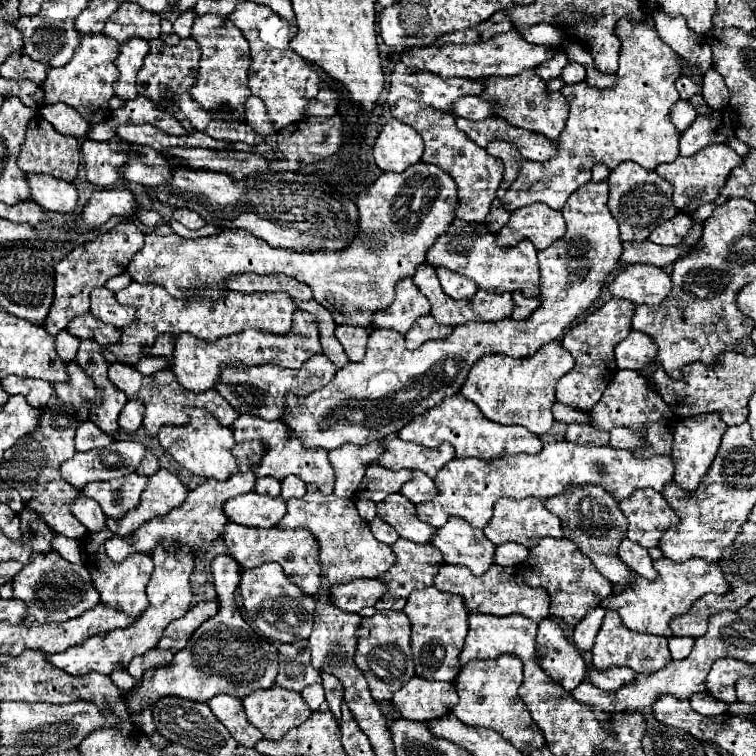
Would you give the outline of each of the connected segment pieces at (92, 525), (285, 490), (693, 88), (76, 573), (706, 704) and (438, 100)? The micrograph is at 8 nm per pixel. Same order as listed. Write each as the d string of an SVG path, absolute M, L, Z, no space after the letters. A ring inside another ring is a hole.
M79 495L77 499L73 499L73 503L71 503L71 513L73 513L91 533L105 529L105 515L103 515L101 507L99 507L95 501L91 501L89 497L85 497L85 495Z
M289 475L281 481L281 497L285 501L295 499L295 497L303 497L303 495L305 495L305 483L299 477Z
M683 75L683 77L679 77L677 79L677 91L679 91L679 95L681 95L681 99L691 99L693 95L697 95L697 93L701 93L701 87L699 87L699 83L695 83L691 77L687 77L687 75Z
M55 551L47 555L31 555L31 561L13 579L13 599L27 603L27 615L23 625L35 623L59 623L83 615L87 609L99 603L99 591L93 587L91 575L83 565L73 565L65 561Z
M699 693L699 695L693 695L689 699L691 707L701 713L701 715L723 715L727 713L727 703L721 703L717 701L715 697L711 697L709 693Z
M395 73L391 89L387 93L387 103L395 105L399 97L407 97L413 101L421 101L433 109L451 111L451 103L465 95L479 95L483 87L483 79L441 79L435 73Z

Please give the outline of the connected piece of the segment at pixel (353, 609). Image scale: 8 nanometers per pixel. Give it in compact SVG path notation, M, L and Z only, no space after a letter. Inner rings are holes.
M355 579L331 587L331 603L345 613L359 613L363 607L373 607L387 587L377 579Z

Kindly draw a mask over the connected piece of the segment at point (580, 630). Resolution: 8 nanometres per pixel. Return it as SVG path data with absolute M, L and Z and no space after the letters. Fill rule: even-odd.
M595 607L591 609L581 623L575 625L573 629L573 639L575 639L575 647L581 649L581 651L589 651L595 643L595 637L597 637L597 631L601 627L601 621L603 621L603 615L605 611L601 607Z

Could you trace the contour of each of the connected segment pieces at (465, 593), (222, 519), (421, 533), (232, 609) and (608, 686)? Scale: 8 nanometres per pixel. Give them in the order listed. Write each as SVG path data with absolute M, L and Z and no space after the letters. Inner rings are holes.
M441 565L439 573L433 579L433 587L437 587L439 591L445 593L453 593L453 595L461 595L465 609L469 613L485 613L485 615L497 615L497 617L505 617L505 615L523 615L535 623L539 623L541 619L547 617L547 591L531 591L531 587L527 587L523 583L522 573L517 570L515 581L507 581L515 574L514 567L502 567L501 565L491 565L489 571L481 577L471 575L471 571L467 571L467 567L459 567L459 565Z
M249 441L249 443L237 443L231 453L237 461L237 467L239 471L233 473L227 481L217 481L217 479L207 479L203 485L199 485L197 489L193 489L189 493L189 497L185 499L183 505L175 507L169 515L165 515L165 519L153 519L151 523L145 523L135 535L131 537L113 537L105 543L105 549L107 549L107 555L113 559L113 561L123 561L127 555L131 553L147 553L151 555L151 551L155 549L157 543L165 545L165 547L175 547L177 545L185 545L189 547L193 553L195 551L207 551L211 541L219 539L225 523L229 521L227 515L223 513L223 505L231 499L231 497L237 497L237 495L243 495L243 493L251 493L253 487L255 487L255 471L251 469L251 465L259 463L261 457L263 457L263 443L261 441Z
M401 493L389 495L383 503L377 503L377 517L389 523L399 537L411 539L415 543L429 543L429 535L435 533L435 527L419 521L415 505Z
M217 555L211 563L213 573L213 585L217 589L217 595L221 599L219 611L215 617L207 619L197 631L195 637L187 643L187 649L175 653L173 661L165 667L151 669L143 677L143 681L137 685L137 681L125 671L113 671L109 677L115 683L115 687L121 691L121 695L131 693L125 699L125 705L131 715L133 723L145 733L155 733L155 723L151 719L151 709L147 705L153 705L155 699L177 695L191 701L207 701L211 695L225 691L229 695L235 695L237 699L247 697L255 689L269 689L275 683L277 677L277 647L265 639L261 639L241 617L237 605L235 605L235 589L241 579L241 567L231 559L229 555ZM143 709L143 711L141 711ZM141 711L141 713L139 713Z
M587 665L587 675L585 679L589 683L593 683L595 687L603 689L603 691L615 691L619 687L623 687L623 683L627 683L627 679L633 679L635 671L631 671L629 667L609 667L609 669L597 669L593 665Z

